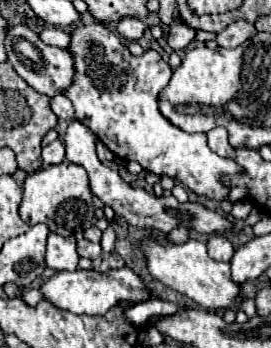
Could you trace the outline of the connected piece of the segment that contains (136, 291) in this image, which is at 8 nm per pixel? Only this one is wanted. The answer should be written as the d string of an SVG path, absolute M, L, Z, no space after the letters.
M129 267L111 269L105 273L99 273L93 269L89 269L89 271L83 271L83 269L59 271L43 283L41 293L45 299L55 303L59 309L67 309L71 313L87 313L87 315L103 315L121 301L137 303L137 301L151 299L151 291L145 287L141 277L137 273L133 273Z

